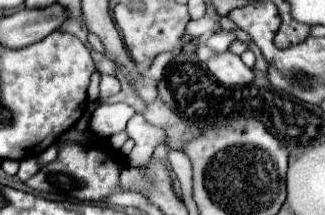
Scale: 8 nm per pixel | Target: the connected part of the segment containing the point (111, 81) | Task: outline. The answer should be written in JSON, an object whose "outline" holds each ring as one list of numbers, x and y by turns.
{"outline":[[101,75,101,95,97,101,103,101,109,95,115,95,121,91,121,83,115,75]]}

